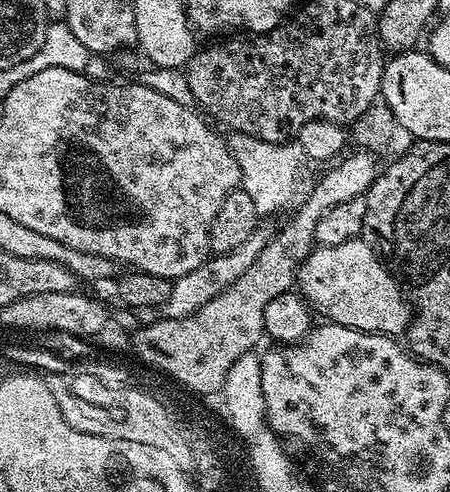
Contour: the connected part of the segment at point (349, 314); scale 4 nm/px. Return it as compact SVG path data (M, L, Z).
M361 237L344 244L315 245L300 264L296 290L315 311L329 321L373 334L405 335L410 329L412 307L389 266Z

